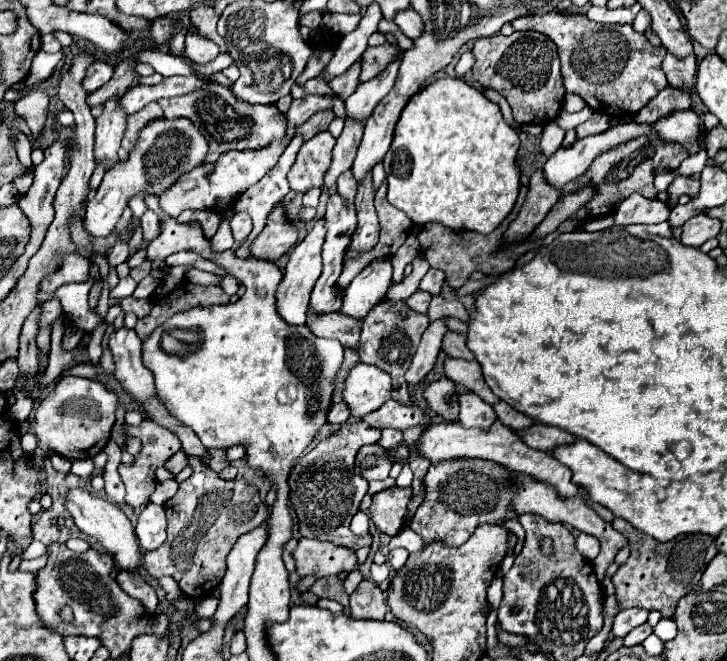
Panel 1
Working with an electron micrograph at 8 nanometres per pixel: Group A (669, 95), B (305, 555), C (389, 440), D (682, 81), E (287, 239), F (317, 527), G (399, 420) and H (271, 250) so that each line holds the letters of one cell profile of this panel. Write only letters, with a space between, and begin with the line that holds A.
A
B
C
D
E H
F
G

